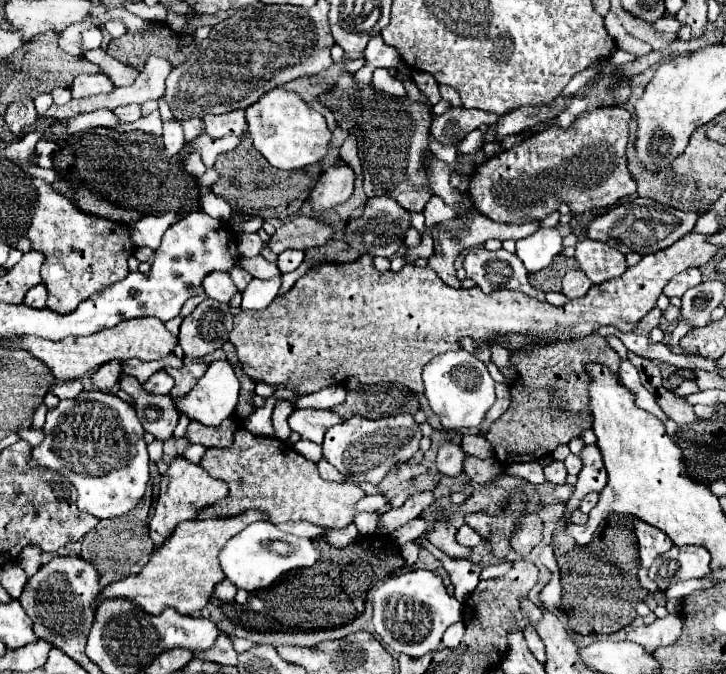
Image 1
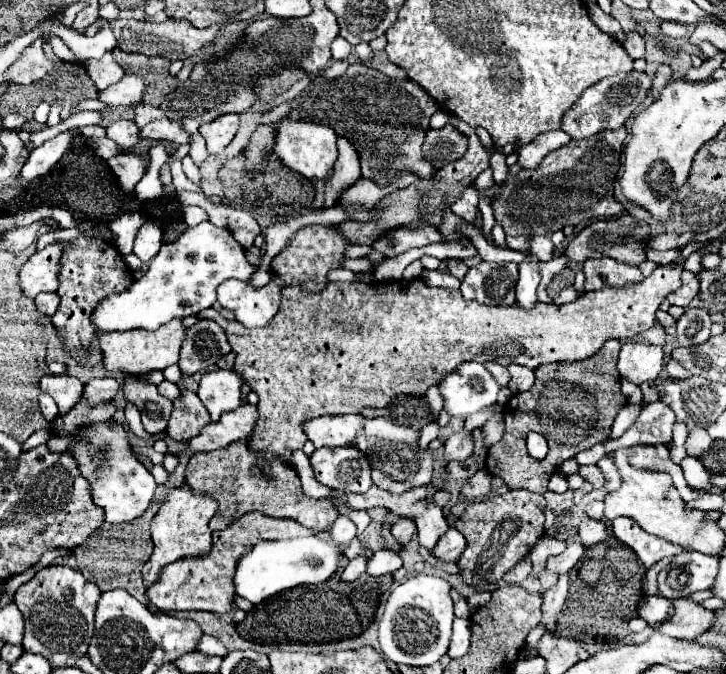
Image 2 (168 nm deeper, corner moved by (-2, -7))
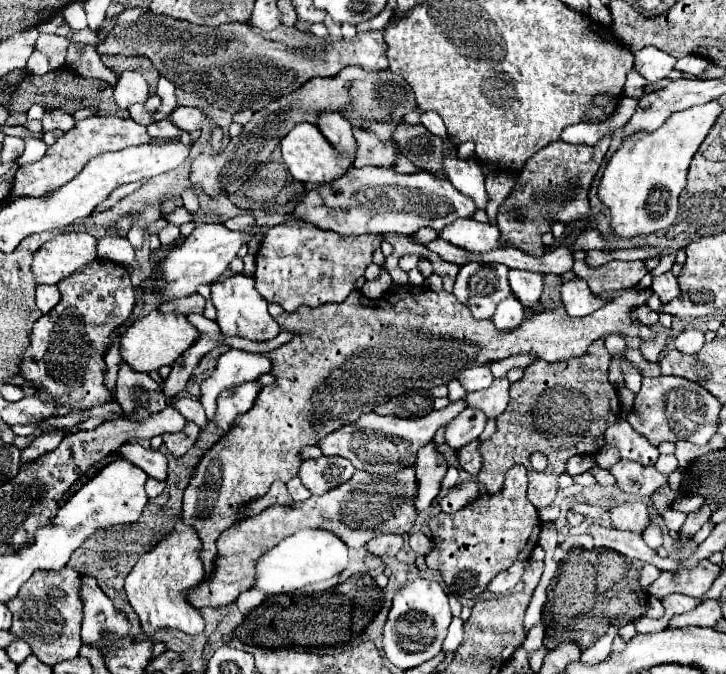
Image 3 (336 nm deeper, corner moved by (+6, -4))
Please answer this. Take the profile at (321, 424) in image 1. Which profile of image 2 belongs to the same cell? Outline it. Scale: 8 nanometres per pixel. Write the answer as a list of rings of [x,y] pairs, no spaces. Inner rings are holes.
[[[324,415],[306,421],[302,429],[316,449],[354,445],[368,453],[372,463],[372,481],[376,487],[388,493],[404,493],[406,489],[422,487],[432,481],[432,455],[416,445],[420,433],[410,427],[394,425],[390,419],[366,419],[360,415]]]

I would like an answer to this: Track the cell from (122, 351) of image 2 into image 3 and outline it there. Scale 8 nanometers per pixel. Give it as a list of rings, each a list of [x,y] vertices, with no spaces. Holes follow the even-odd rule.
[[[152,310],[148,316],[138,318],[122,336],[120,344],[120,354],[122,360],[128,360],[130,368],[136,368],[136,372],[152,372],[162,366],[172,366],[176,364],[182,354],[196,344],[200,332],[188,322],[184,314],[160,314]]]

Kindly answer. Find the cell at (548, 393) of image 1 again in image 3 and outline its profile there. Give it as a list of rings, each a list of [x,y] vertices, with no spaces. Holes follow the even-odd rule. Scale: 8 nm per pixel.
[[[596,340],[584,356],[562,360],[562,362],[546,362],[536,360],[532,366],[524,368],[522,380],[510,384],[510,402],[508,408],[496,418],[496,432],[490,440],[482,442],[480,454],[484,458],[482,470],[478,472],[478,482],[486,488],[488,494],[500,492],[504,484],[504,474],[514,466],[520,464],[528,470],[528,500],[540,510],[556,498],[558,492],[558,476],[566,472],[566,462],[574,454],[596,454],[604,446],[604,432],[618,420],[620,402],[616,388],[608,382],[608,366],[610,366],[610,352],[604,346],[604,340]],[[534,452],[542,452],[548,460],[548,468],[544,472],[536,472],[530,464],[530,456]]]

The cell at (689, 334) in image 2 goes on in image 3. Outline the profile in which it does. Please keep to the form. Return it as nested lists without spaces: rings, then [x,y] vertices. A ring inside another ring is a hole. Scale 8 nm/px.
[[[684,330],[676,336],[674,344],[676,344],[676,350],[684,354],[696,354],[704,346],[704,334],[698,330]]]

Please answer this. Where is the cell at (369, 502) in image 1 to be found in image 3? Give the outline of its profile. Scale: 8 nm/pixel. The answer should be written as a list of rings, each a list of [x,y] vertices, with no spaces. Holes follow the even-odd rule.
[[[298,530],[260,558],[256,588],[268,594],[294,592],[306,584],[334,578],[348,568],[348,560],[350,550],[344,546],[344,542],[340,542],[340,538],[324,530]]]

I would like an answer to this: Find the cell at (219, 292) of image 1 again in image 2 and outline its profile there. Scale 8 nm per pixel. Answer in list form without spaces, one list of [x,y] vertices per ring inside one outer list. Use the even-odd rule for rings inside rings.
[[[230,279],[218,287],[218,303],[230,309],[244,327],[264,327],[278,311],[280,289],[272,283],[254,289],[250,283]]]

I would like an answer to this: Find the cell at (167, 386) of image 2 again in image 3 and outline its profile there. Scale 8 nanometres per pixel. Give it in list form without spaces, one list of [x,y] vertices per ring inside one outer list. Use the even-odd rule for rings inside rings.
[[[180,396],[180,398],[176,398],[176,400],[172,402],[172,406],[174,406],[182,416],[186,416],[190,422],[194,422],[196,426],[200,426],[202,430],[206,428],[208,418],[206,418],[204,408],[202,408],[202,404],[200,404],[198,400],[192,400],[192,398],[184,398],[184,396]]]

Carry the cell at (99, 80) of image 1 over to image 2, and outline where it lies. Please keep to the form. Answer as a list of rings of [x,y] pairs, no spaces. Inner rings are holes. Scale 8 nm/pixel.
[[[124,75],[118,83],[110,85],[104,91],[98,91],[98,99],[104,101],[108,107],[116,105],[132,105],[142,99],[144,81],[134,75]]]

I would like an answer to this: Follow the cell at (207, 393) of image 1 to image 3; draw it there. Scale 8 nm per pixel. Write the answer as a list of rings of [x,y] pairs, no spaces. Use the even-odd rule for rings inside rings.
[[[230,348],[226,354],[220,356],[214,374],[204,380],[202,384],[202,406],[208,418],[214,418],[214,404],[222,390],[232,388],[234,384],[244,384],[250,380],[260,378],[272,370],[272,360],[264,354],[252,354],[246,350]]]

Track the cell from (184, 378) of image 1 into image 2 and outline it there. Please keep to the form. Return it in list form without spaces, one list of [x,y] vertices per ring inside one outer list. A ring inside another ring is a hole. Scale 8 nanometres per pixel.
[[[182,389],[180,397],[174,399],[172,417],[168,423],[168,435],[176,441],[190,441],[192,437],[200,435],[204,425],[208,425],[208,413],[204,405],[198,401],[198,395],[190,389]]]

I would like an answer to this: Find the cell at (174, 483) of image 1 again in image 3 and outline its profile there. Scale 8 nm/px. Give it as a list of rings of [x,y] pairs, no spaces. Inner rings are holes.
[[[178,520],[174,532],[162,540],[152,552],[140,556],[138,564],[126,578],[126,596],[130,606],[140,618],[144,636],[152,638],[154,632],[174,628],[184,634],[202,634],[204,618],[198,608],[188,602],[188,590],[196,588],[204,578],[204,566],[200,564],[200,540],[196,530]]]

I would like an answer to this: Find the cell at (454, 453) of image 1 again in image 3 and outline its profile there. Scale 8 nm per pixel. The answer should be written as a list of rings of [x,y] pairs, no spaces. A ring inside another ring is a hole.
[[[464,408],[448,426],[446,426],[446,444],[454,450],[466,446],[468,442],[476,440],[484,426],[486,426],[486,414],[478,408]]]

